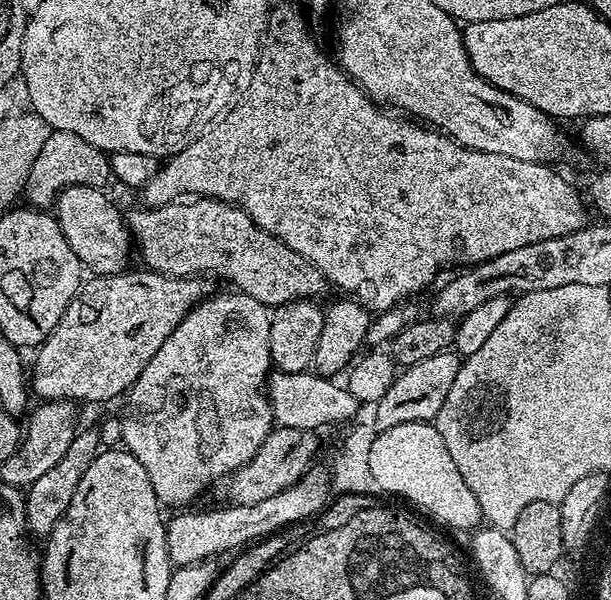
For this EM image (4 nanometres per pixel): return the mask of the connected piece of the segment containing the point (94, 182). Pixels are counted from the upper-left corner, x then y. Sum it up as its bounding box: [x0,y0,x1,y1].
[23,130,111,210]

